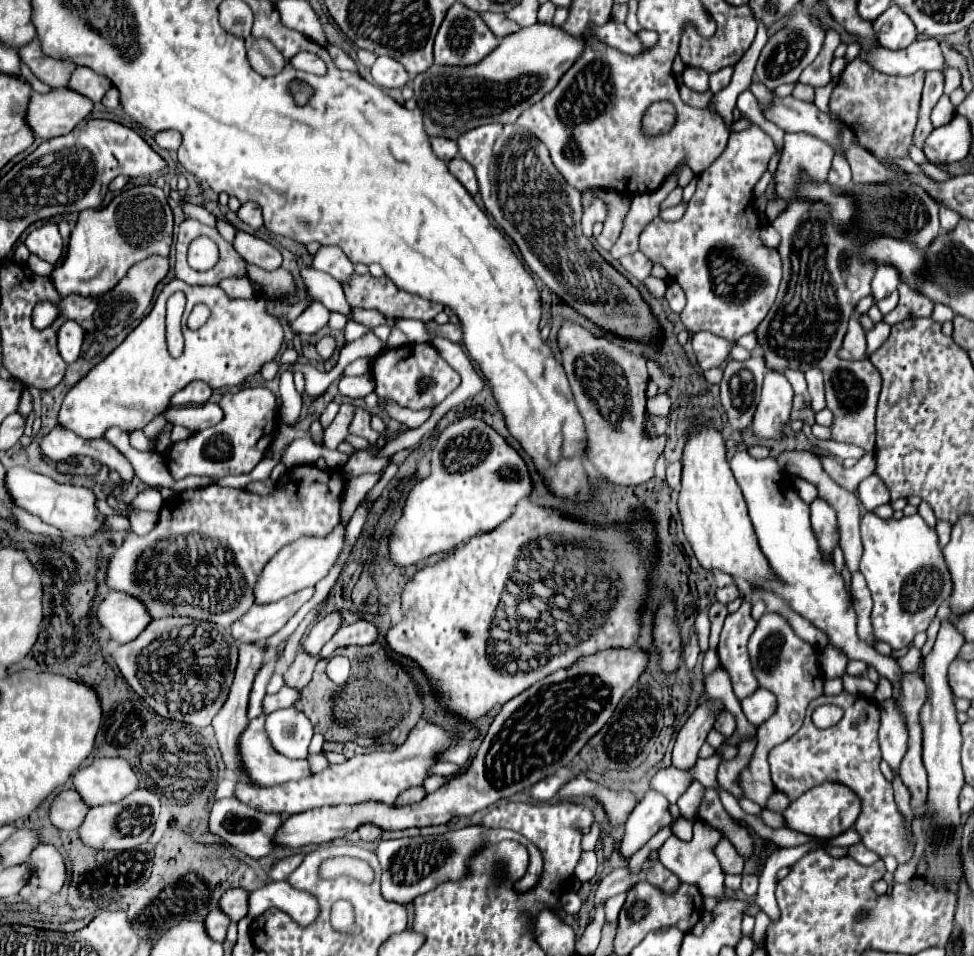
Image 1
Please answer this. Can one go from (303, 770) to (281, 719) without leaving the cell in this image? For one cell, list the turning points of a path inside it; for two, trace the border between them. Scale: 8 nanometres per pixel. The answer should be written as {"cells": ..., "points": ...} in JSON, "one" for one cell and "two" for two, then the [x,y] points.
{"cells":"two","points":[[267,715],[265,723],[266,732],[268,733],[272,748],[275,748],[276,752],[281,752],[288,758],[307,759]]}

